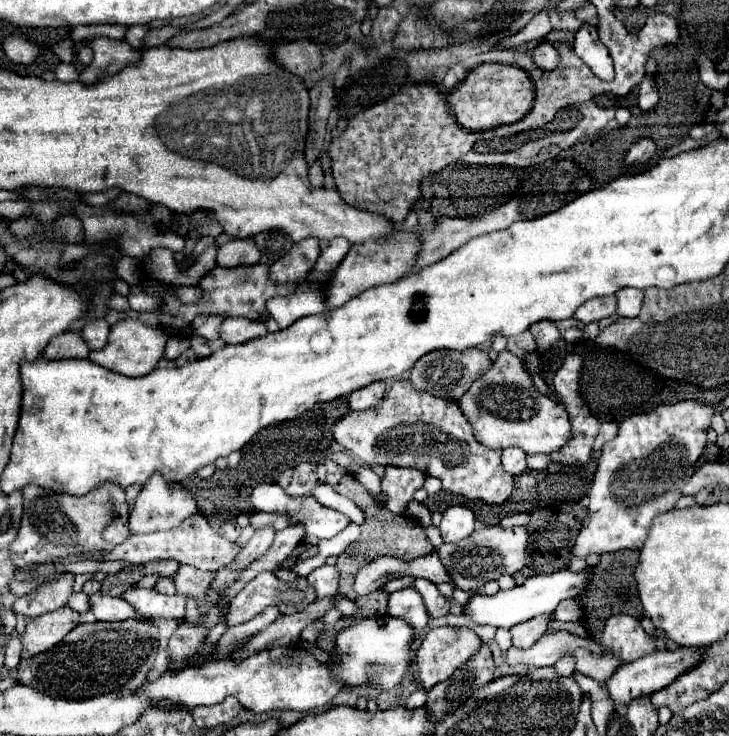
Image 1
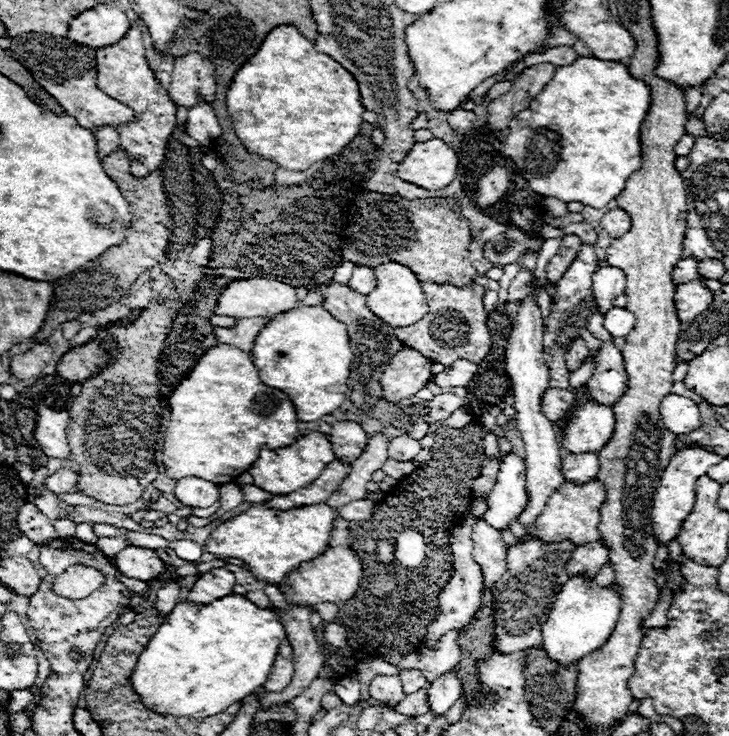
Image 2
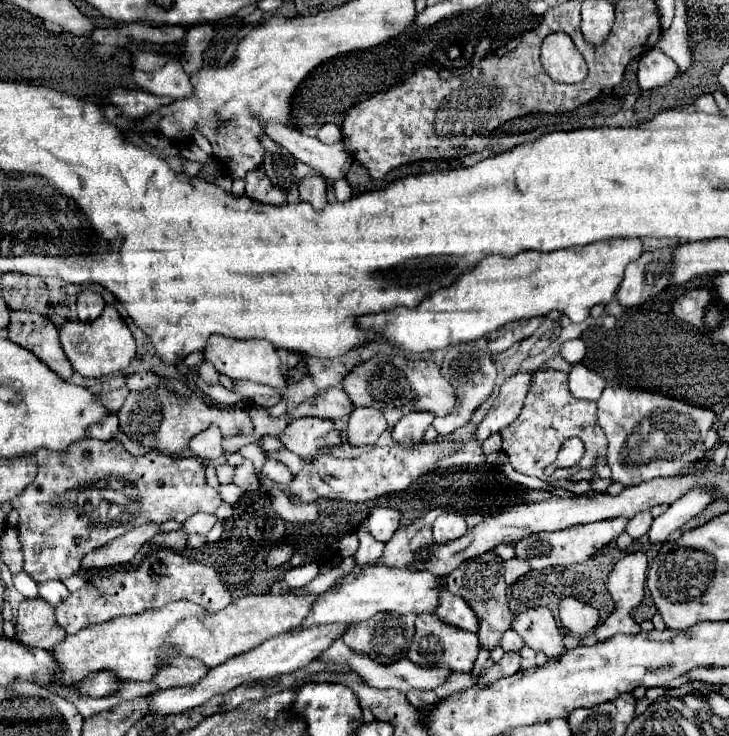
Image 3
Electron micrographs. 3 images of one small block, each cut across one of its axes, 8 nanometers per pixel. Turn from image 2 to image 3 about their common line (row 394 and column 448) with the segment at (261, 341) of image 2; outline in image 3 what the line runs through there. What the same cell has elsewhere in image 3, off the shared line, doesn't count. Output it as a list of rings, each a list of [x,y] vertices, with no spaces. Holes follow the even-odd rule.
[[[612,238],[608,242],[594,242],[588,246],[574,246],[566,250],[554,250],[548,254],[528,250],[528,252],[520,252],[514,258],[490,254],[472,272],[460,276],[450,288],[434,292],[430,298],[422,300],[416,308],[400,306],[386,314],[370,314],[358,318],[358,326],[364,330],[376,330],[380,336],[388,338],[390,342],[394,342],[398,348],[406,352],[428,352],[428,350],[450,348],[458,342],[470,342],[482,338],[492,330],[502,328],[508,322],[546,316],[552,310],[562,312],[572,322],[584,322],[590,316],[592,306],[600,302],[608,304],[616,296],[616,290],[620,288],[620,282],[624,278],[624,268],[628,266],[628,262],[640,258],[640,254],[642,254],[642,240],[638,238]]]

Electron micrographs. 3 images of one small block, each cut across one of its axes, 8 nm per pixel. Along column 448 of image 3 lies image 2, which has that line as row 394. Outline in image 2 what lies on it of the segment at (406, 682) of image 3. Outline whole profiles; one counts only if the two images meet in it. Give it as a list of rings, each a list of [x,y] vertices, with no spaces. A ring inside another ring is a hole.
[[[676,394],[666,396],[666,400],[662,400],[660,404],[660,418],[662,418],[662,424],[676,436],[682,436],[700,428],[698,404],[684,396],[676,396]]]

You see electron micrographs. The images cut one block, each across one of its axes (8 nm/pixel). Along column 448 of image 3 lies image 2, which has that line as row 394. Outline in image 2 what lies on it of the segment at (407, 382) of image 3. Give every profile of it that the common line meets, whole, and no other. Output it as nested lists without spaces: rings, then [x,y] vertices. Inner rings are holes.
[[[402,346],[386,366],[382,374],[384,398],[400,402],[402,398],[414,396],[432,378],[432,360],[424,358],[418,350]]]

